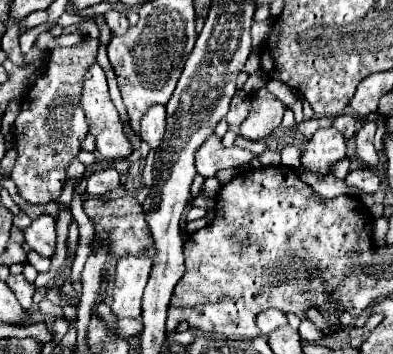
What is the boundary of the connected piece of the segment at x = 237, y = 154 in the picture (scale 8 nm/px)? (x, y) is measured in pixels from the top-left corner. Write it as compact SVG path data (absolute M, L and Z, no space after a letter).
M212 135L212 137L208 137L208 141L206 141L206 145L202 145L202 149L198 149L198 155L196 155L196 171L202 175L202 177L214 177L220 169L228 169L228 167L232 167L232 169L238 169L238 167L242 167L242 165L246 165L246 163L250 163L250 159L252 157L257 157L256 155L252 155L250 151L246 151L246 149L240 149L240 147L230 147L230 149L226 149L226 147L222 147L222 143L220 143L220 139L216 137L216 135Z

